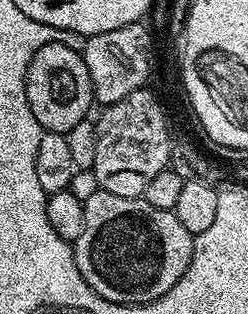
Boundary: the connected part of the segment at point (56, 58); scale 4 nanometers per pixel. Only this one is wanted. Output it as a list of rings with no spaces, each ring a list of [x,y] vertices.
[[[58,39],[40,47],[26,72],[26,98],[32,115],[36,115],[47,133],[65,134],[72,131],[76,123],[87,120],[89,113],[86,112],[92,106],[94,92],[81,52],[70,45],[61,45]]]

